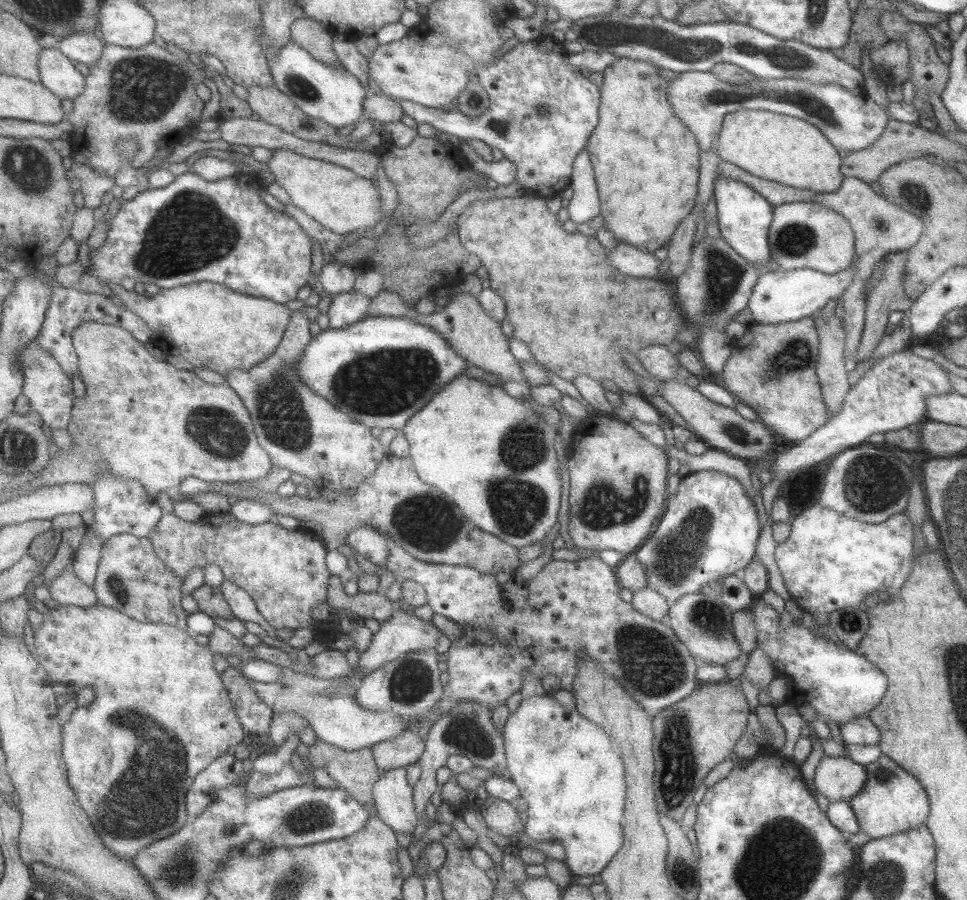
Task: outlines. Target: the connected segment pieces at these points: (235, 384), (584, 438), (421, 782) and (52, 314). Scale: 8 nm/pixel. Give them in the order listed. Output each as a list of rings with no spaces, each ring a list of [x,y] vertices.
[[[303,309],[295,311],[288,324],[278,349],[265,361],[261,361],[248,371],[243,369],[230,370],[225,376],[231,388],[240,394],[246,407],[254,418],[259,443],[267,449],[275,466],[288,468],[293,472],[323,483],[327,489],[342,493],[344,490],[355,490],[367,477],[370,477],[387,457],[387,452],[379,438],[373,436],[371,427],[357,422],[350,414],[339,410],[334,402],[316,393],[303,379],[298,371],[298,364],[304,357],[307,347],[313,340],[310,317],[307,318]]]
[[[613,414],[588,415],[569,442],[567,534],[574,548],[615,550],[626,556],[647,540],[665,510],[667,460],[663,448],[653,446],[628,423]]]
[[[461,702],[449,714],[436,720],[431,725],[423,743],[424,751],[417,760],[417,764],[420,766],[420,776],[414,785],[414,805],[419,820],[426,818],[425,804],[429,802],[431,794],[440,790],[436,784],[435,772],[440,766],[444,766],[447,755],[453,753],[465,755],[475,767],[480,766],[489,770],[497,777],[506,774],[506,756],[502,732],[493,725],[490,710],[483,708],[477,702]]]
[[[54,282],[51,288],[51,305],[47,310],[46,319],[38,337],[38,342],[45,350],[51,352],[70,377],[73,374],[81,377],[78,352],[74,345],[74,332],[83,323],[101,321],[105,324],[123,327],[125,330],[131,331],[131,334],[134,334],[135,338],[151,346],[153,331],[148,322],[144,318],[141,318],[141,315],[124,307],[114,296],[107,297],[101,294],[85,294],[85,292],[79,292],[76,286],[63,288],[63,286]]]

